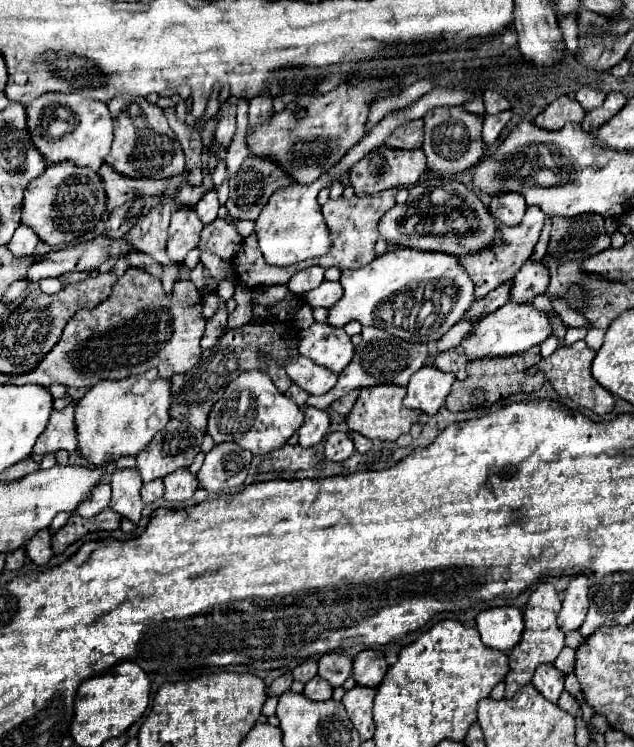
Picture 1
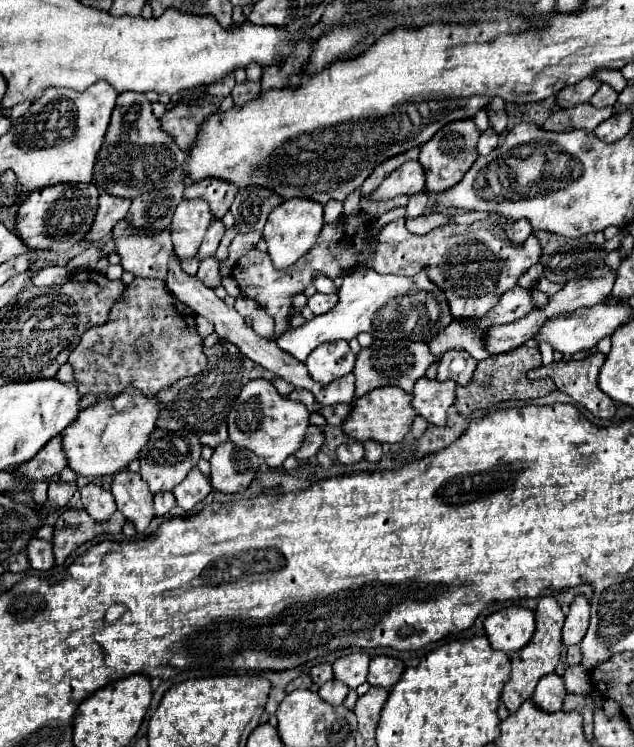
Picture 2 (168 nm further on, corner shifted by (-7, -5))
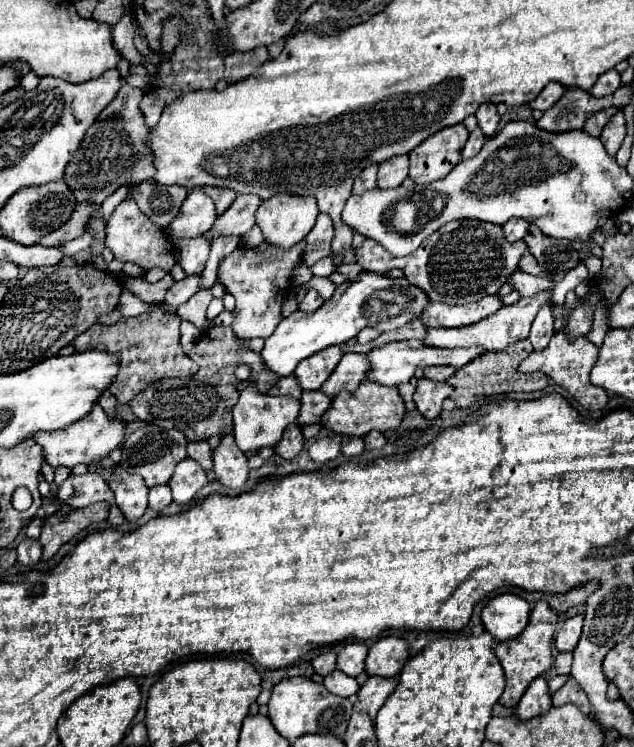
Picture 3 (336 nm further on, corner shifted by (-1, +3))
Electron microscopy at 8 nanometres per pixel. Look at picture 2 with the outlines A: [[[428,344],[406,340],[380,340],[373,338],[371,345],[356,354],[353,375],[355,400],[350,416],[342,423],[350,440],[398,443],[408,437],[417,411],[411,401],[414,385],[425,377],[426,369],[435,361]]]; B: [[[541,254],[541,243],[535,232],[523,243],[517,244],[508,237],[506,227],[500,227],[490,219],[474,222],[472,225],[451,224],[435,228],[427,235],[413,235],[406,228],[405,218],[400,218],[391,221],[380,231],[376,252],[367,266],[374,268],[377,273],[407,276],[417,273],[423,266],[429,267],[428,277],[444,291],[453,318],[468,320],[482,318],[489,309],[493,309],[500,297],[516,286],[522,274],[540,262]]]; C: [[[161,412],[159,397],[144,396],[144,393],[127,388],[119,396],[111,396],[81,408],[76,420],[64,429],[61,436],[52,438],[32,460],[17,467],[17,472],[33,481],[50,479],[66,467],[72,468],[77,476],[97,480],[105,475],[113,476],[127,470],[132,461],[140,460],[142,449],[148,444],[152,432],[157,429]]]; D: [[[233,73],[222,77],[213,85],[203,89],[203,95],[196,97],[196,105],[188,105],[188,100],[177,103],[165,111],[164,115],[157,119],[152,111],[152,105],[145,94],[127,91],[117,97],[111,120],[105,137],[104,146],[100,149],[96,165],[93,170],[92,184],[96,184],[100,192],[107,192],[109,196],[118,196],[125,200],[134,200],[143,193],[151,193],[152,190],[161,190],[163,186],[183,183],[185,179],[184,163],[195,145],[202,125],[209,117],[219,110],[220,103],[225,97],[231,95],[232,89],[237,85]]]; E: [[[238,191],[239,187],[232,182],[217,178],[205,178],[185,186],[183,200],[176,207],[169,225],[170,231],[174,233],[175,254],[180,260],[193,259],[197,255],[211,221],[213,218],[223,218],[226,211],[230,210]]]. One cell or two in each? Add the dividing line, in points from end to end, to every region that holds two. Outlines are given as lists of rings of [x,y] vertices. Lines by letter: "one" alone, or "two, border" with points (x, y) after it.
A: two, border (410, 393), (389, 385), (374, 388), (355, 398)
B: one
C: two, border (61, 436), (60, 443), (63, 446), (67, 466)
D: two, border (159, 119), (160, 125), (187, 154)
E: two, border (183, 198), (201, 198), (208, 205), (213, 217)

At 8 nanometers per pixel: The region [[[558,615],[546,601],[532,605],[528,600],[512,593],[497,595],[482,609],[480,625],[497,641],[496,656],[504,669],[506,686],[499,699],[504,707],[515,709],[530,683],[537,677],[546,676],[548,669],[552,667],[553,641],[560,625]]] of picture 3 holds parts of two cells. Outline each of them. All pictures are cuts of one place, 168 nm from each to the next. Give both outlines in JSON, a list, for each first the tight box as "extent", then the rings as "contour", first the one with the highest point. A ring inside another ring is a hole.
[{"extent":[481,593,532,642],"contour":[[[503,593],[490,599],[481,611],[481,627],[497,642],[514,639],[526,628],[532,604],[528,600]]]},{"extent":[495,601,560,707],"contour":[[[538,601],[532,605],[530,617],[526,628],[514,639],[497,642],[495,652],[500,665],[504,669],[506,686],[499,703],[504,707],[517,707],[520,698],[526,689],[537,677],[546,676],[546,673],[553,665],[554,648],[553,641],[560,623],[556,611],[552,610],[546,601]]]}]

